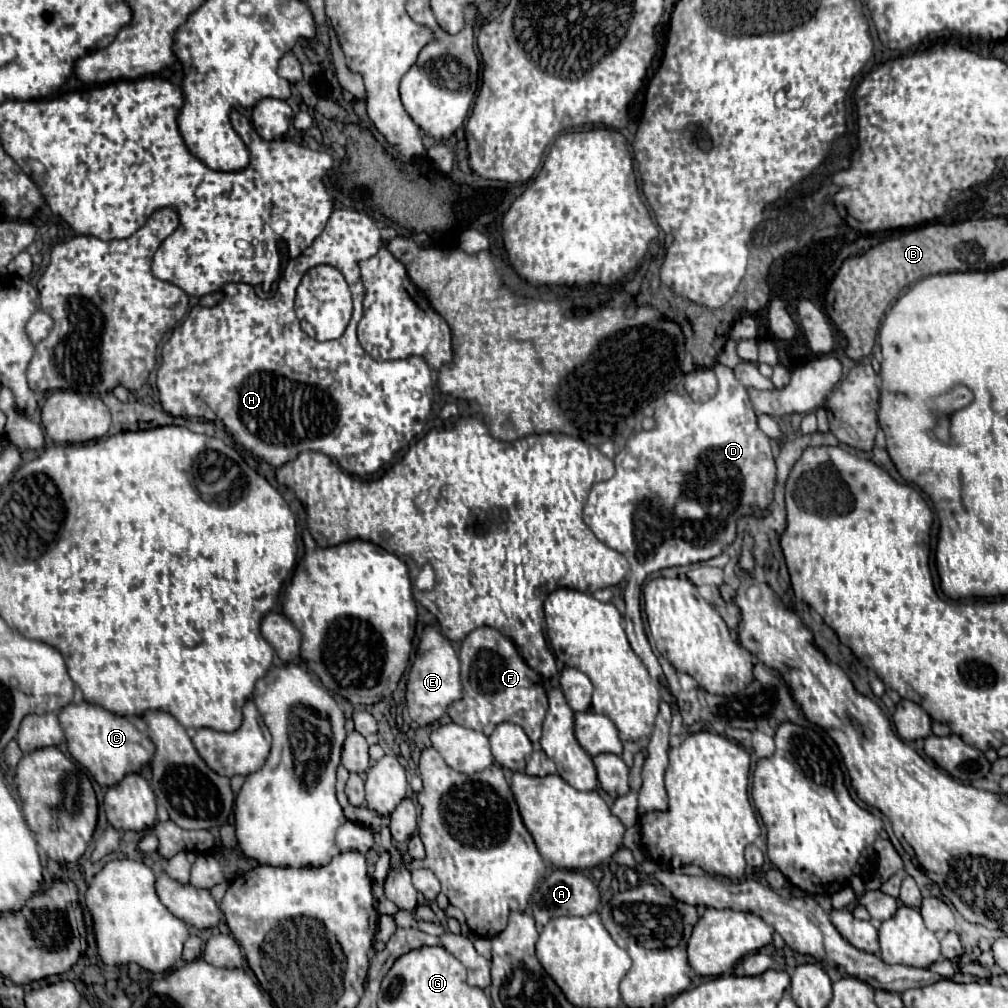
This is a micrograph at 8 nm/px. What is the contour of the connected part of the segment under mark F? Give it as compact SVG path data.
M493 627L471 631L459 651L463 699L449 707L449 717L463 727L491 735L499 723L515 723L523 727L533 747L539 749L541 725L547 713L547 693L541 675L533 671L519 655L515 643Z

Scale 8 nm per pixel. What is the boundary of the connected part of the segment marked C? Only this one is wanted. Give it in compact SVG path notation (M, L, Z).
M91 703L67 705L59 715L71 757L83 765L101 787L119 785L127 773L141 773L155 755L153 741L143 735L129 717L117 717Z

